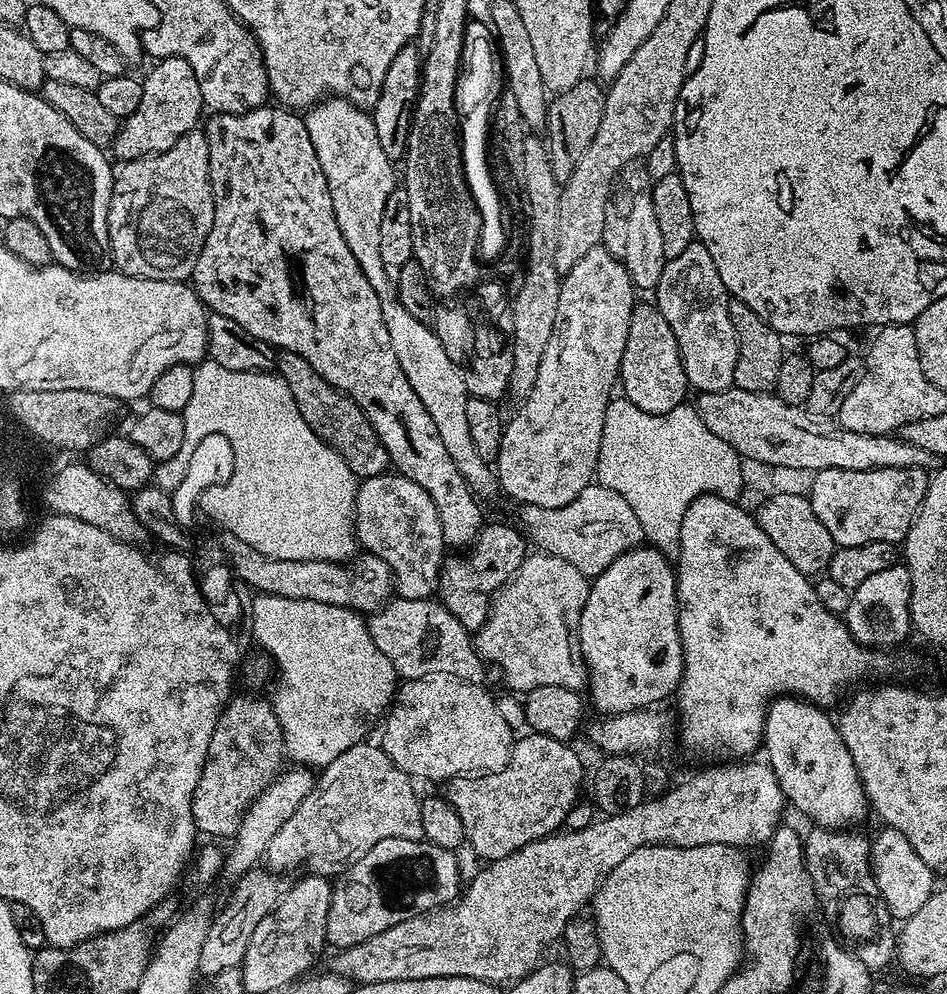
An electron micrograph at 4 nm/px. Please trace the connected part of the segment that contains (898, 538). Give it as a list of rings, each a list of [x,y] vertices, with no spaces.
[[[827,468],[811,477],[810,499],[818,522],[830,530],[837,548],[866,546],[866,542],[899,545],[906,538],[928,489],[929,473],[922,468],[838,470]]]

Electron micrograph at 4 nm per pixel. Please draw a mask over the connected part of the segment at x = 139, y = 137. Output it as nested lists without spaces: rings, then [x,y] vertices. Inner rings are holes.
[[[165,56],[153,64],[156,65],[149,70],[148,77],[143,77],[142,80],[142,103],[138,110],[134,110],[134,114],[123,117],[120,132],[110,146],[111,155],[117,161],[137,160],[170,150],[170,146],[174,146],[178,138],[197,131],[199,124],[196,123],[200,120],[200,112],[205,111],[194,66],[190,66],[186,58]]]

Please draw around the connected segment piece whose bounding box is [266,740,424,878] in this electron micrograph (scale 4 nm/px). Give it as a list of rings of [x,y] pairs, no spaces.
[[[360,741],[326,765],[302,806],[270,838],[266,864],[273,873],[285,874],[305,864],[309,873],[334,878],[383,839],[423,839],[421,799],[413,779],[394,765],[381,745],[369,742]]]

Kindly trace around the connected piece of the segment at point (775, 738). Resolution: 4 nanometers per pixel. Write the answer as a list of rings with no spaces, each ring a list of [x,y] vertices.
[[[779,696],[768,707],[765,716],[764,739],[762,752],[765,752],[766,763],[784,791],[785,801],[792,804],[804,816],[809,816],[817,828],[834,828],[848,830],[860,826],[870,816],[868,796],[864,793],[864,783],[858,778],[858,770],[854,766],[854,758],[850,750],[846,750],[846,742],[842,742],[837,721],[827,716],[825,709],[819,704],[797,696]]]

